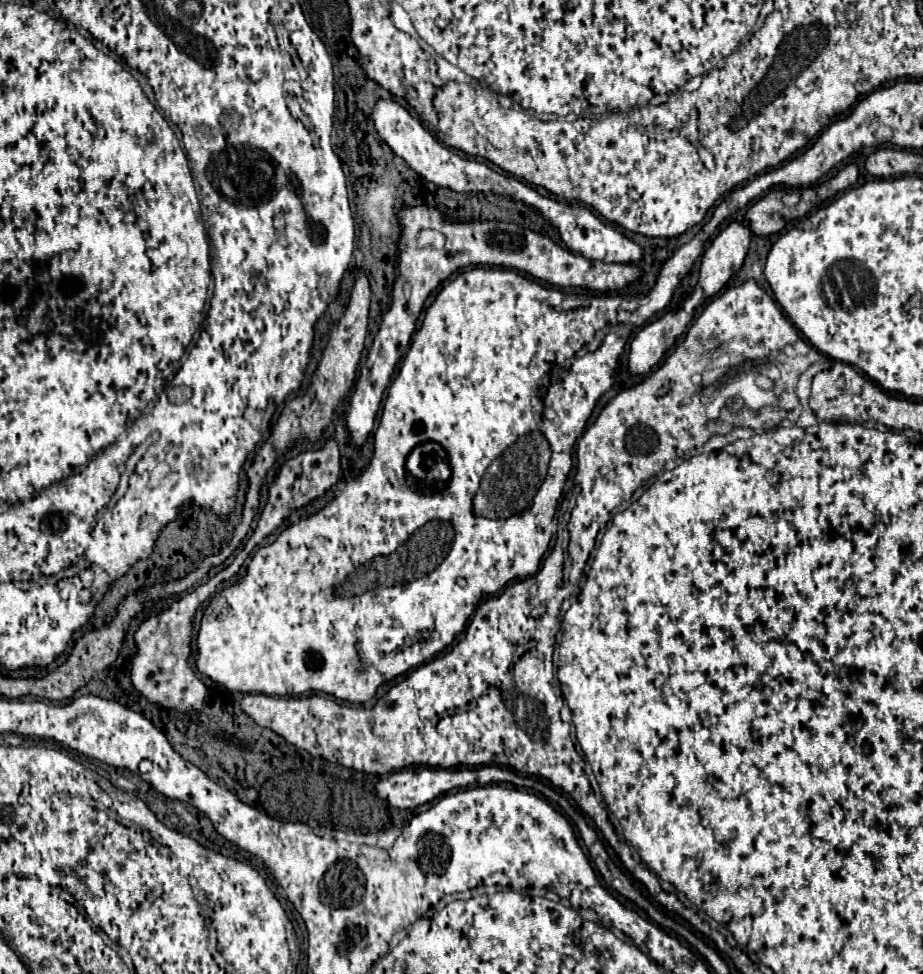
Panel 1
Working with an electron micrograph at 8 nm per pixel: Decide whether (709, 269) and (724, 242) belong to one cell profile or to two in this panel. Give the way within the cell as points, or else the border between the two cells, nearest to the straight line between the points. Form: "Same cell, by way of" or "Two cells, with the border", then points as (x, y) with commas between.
Same cell, by way of (713, 255)

